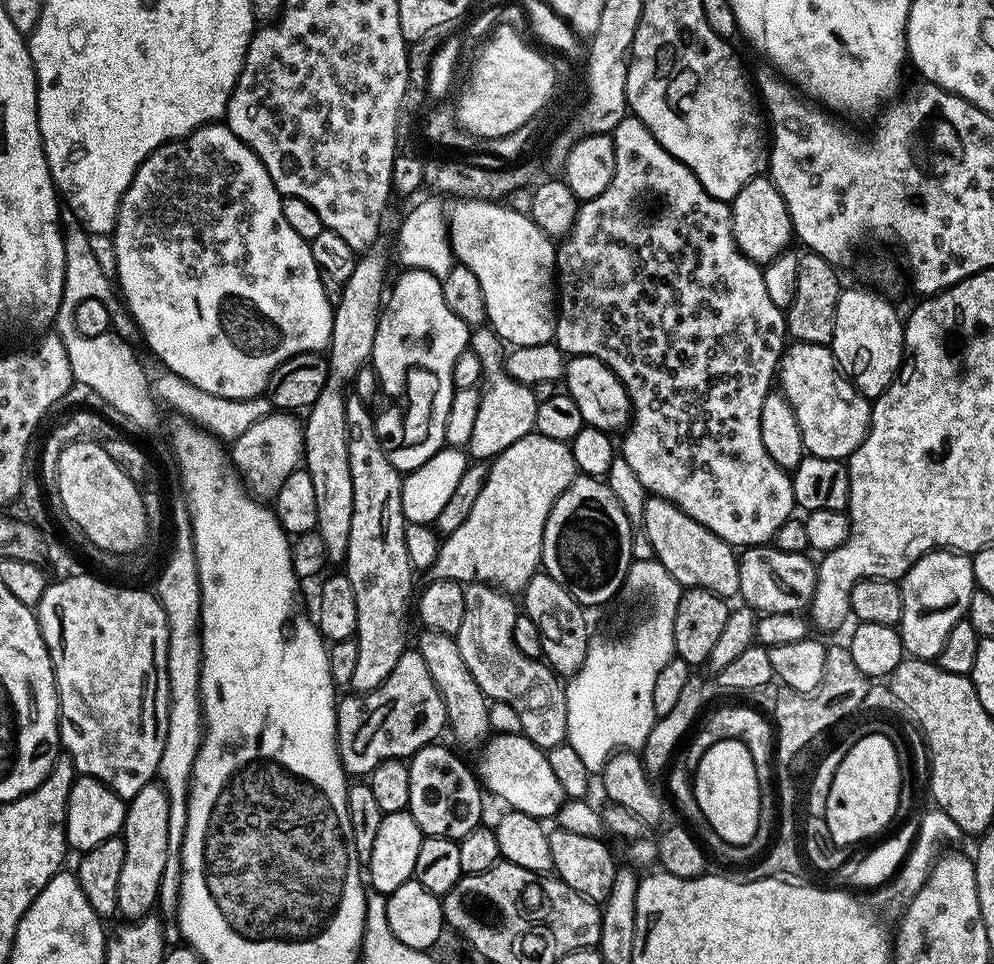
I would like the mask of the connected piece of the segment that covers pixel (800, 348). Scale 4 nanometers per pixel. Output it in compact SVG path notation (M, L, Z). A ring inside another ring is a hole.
M789 343L780 357L778 388L790 402L794 418L798 418L804 451L809 456L847 461L872 426L869 397L860 395L840 371L827 344Z

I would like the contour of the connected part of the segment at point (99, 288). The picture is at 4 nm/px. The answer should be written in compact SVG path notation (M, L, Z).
M91 258L65 263L64 289L62 290L62 302L54 321L55 335L66 346L66 358L70 360L72 379L77 385L89 388L100 400L105 400L116 412L121 412L128 420L133 420L144 432L152 432L159 426L160 420L156 417L157 401L154 399L153 389L150 387L150 376L144 373L136 352L124 340L119 340L115 334L99 336L98 338L86 338L78 334L74 326L74 310L86 298L95 296L104 298L109 294L109 273L98 266L98 262Z

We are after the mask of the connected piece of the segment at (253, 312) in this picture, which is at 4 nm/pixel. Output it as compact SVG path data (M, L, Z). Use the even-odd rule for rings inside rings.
M227 123L203 124L180 140L158 146L141 162L120 203L114 239L114 276L115 279L120 279L120 292L128 303L128 312L132 315L133 322L140 327L149 350L164 363L163 367L198 386L198 390L206 390L206 394L227 400L255 400L265 395L270 374L274 374L274 370L278 370L286 358L303 352L323 353L327 349L332 333L333 306L326 300L320 267L314 262L312 245L290 227L290 222L286 222L286 214L282 214L281 194L274 186L270 174L266 174L266 166L262 166L258 154L254 154L254 150L250 150L250 146L246 146L238 134L228 129Z

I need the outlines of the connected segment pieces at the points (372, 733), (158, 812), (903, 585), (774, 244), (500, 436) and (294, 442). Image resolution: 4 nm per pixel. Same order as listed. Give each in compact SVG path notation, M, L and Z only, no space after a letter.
M405 650L402 658L398 658L398 666L390 670L390 678L386 678L382 686L363 694L348 694L345 700L343 697L337 703L336 748L340 752L340 761L345 773L356 778L364 778L374 770L374 766L378 766L384 760L411 758L426 745L439 741L440 731L445 731L447 723L448 715L442 702L442 694L438 686L434 686L430 670L426 670L426 662L422 662L419 651Z
M153 782L142 786L134 798L127 801L124 810L122 839L126 846L126 859L122 862L122 875L118 878L119 915L125 921L141 920L153 911L159 898L159 883L168 861L168 835L170 834L170 798L166 790Z
M937 550L928 552L899 581L902 594L902 618L898 625L904 651L913 660L935 661L946 638L958 622L968 615L970 594L978 587L972 561L963 552Z
M767 175L752 177L750 182L738 190L738 194L730 201L732 209L732 237L738 250L755 264L765 265L782 254L794 240L790 214L786 210L786 202L782 202L782 194L772 185Z
M479 325L469 333L469 351L478 355L483 374L477 417L474 418L474 427L466 450L473 459L486 462L535 429L538 402L535 389L531 385L518 383L507 372L506 346L490 326Z
M274 410L266 418L262 418L258 422L254 422L254 426L250 426L250 430L246 430L246 434L242 434L237 440L231 441L230 444L230 463L237 473L246 481L246 488L251 495L255 496L261 502L271 501L278 494L278 490L282 490L282 482L286 482L286 478L290 478L290 474L294 474L296 468L301 467L304 458L304 425L295 415L279 410Z

